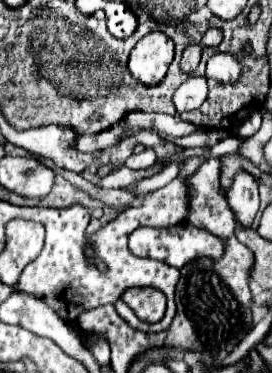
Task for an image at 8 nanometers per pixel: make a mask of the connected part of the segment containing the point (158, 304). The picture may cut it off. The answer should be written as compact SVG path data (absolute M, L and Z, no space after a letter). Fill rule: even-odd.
M130 288L122 298L144 322L158 322L164 316L166 298L156 288Z

